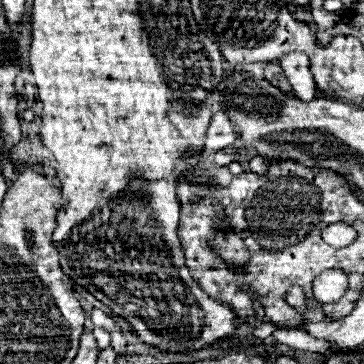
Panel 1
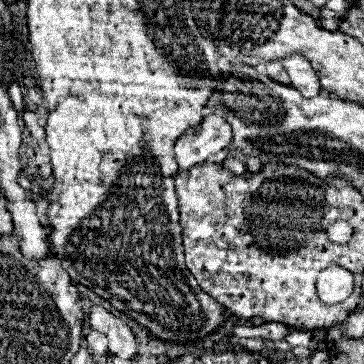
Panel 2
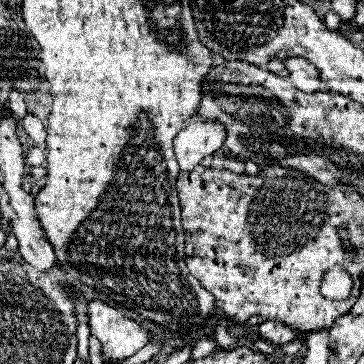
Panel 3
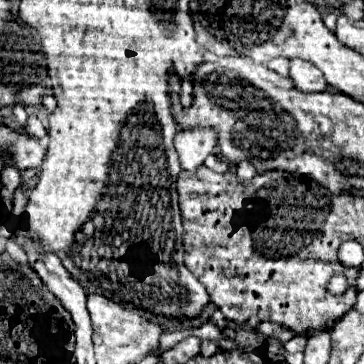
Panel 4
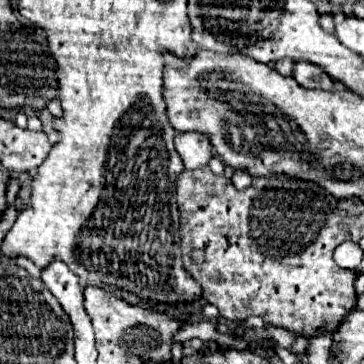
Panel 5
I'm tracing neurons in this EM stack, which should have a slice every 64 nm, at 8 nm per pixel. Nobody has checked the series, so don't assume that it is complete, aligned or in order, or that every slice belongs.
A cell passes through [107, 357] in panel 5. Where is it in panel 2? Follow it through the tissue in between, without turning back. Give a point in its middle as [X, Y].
[122, 341]

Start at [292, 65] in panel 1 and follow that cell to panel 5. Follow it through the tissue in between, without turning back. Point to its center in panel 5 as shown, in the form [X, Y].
[313, 77]

